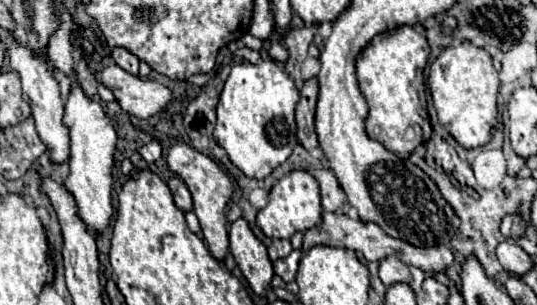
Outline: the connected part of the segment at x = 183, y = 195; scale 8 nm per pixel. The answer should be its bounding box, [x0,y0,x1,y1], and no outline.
[168,177,192,213]

